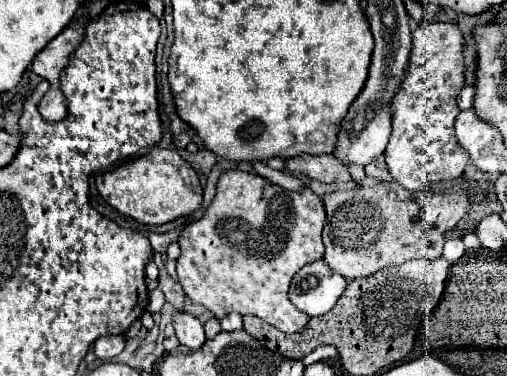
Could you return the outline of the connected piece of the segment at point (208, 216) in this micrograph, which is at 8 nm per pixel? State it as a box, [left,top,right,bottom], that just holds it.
[178,170,326,334]

